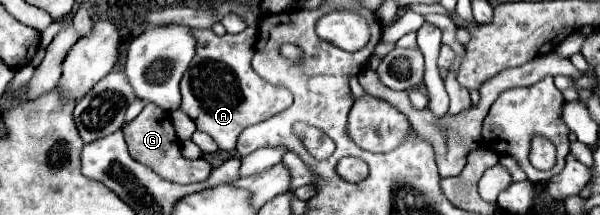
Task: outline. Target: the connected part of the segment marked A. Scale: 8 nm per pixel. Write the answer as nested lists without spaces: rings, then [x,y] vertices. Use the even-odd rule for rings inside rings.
[[[191,28],[191,32],[197,40],[197,52],[181,80],[181,110],[197,124],[197,130],[207,132],[221,150],[231,152],[243,128],[289,108],[293,94],[287,88],[269,84],[251,68],[255,28],[235,36],[217,36],[211,28]]]

